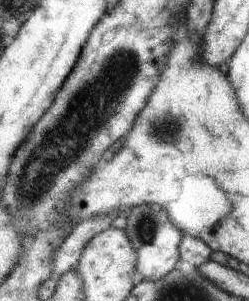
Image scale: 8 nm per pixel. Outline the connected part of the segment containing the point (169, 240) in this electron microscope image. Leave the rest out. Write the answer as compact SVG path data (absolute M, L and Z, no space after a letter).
M143 204L134 207L128 216L127 231L139 250L139 271L144 280L158 280L177 269L182 259L181 244L186 233L175 226L170 211L165 206Z

